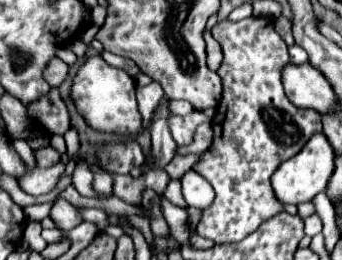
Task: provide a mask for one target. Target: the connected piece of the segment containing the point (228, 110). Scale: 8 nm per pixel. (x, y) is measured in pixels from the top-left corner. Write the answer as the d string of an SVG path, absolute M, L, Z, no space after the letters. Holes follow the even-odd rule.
M247 17L237 23L219 21L213 27L213 37L223 49L223 63L217 69L223 81L223 97L217 107L217 119L213 119L213 143L193 165L193 171L211 183L215 201L203 211L197 235L215 243L231 243L245 239L263 221L283 211L283 205L273 193L271 175L283 161L297 155L313 133L321 131L321 115L313 109L295 107L287 99L281 83L281 67L289 61L287 43L275 31L273 19ZM265 107L281 111L281 127L277 127L277 121L273 127L265 123Z

